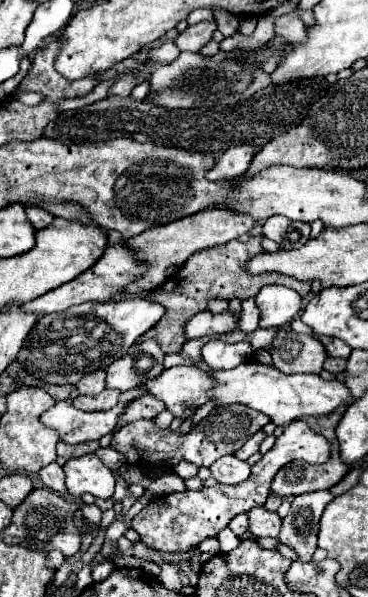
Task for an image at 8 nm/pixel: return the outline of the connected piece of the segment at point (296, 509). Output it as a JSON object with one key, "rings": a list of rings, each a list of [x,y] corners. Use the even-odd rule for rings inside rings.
{"rings":[[[318,490],[308,494],[298,494],[292,500],[288,516],[282,520],[282,530],[278,540],[298,552],[302,562],[310,562],[316,546],[318,536],[318,522],[328,502],[334,496],[330,490]]]}

